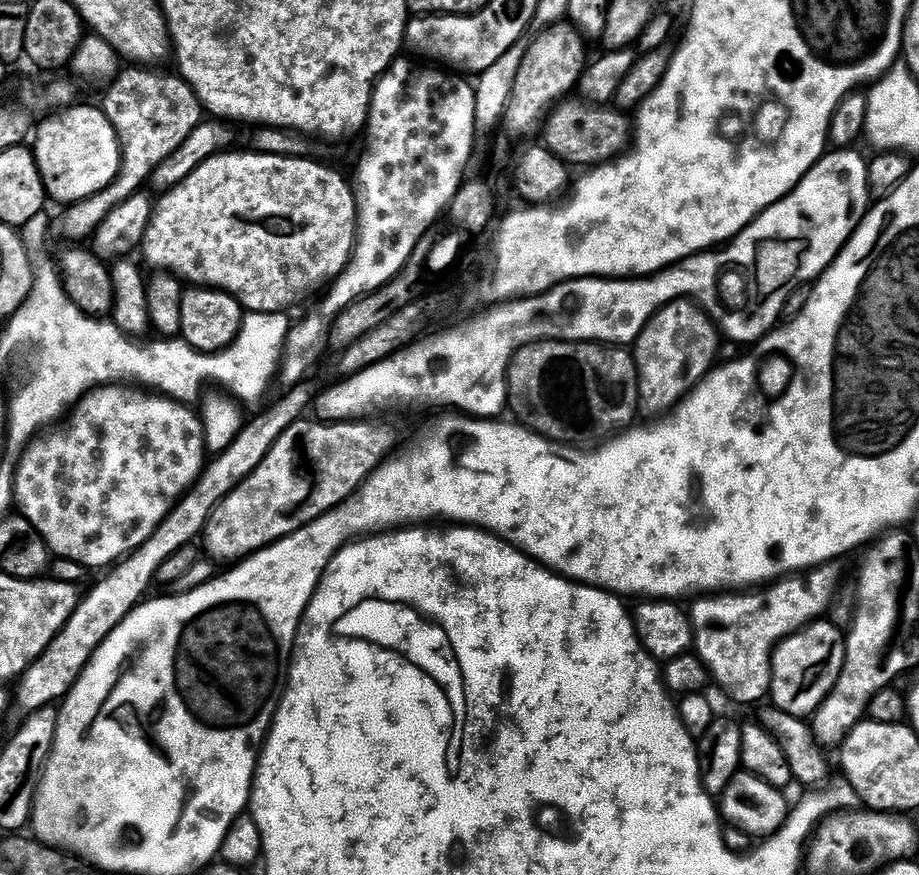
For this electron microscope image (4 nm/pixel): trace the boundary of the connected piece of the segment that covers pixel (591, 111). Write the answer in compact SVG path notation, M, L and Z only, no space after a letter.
M582 98L565 99L558 104L547 117L544 124L544 144L565 163L588 164L584 166L596 166L611 161L622 149L626 134L630 132L623 113L612 111L608 106L601 106Z

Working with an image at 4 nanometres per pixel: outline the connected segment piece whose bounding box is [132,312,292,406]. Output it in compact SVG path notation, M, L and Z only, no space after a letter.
M248 312L236 340L221 356L199 353L180 338L158 338L158 341L142 342L141 351L156 352L156 356L152 356L152 368L144 368L144 376L140 376L140 372L132 372L133 381L146 388L150 386L152 388L149 389L177 403L190 406L201 399L200 385L214 378L222 380L233 397L252 404L265 394L271 380L275 379L276 363L283 355L285 338L292 325L291 319L286 317L281 312Z

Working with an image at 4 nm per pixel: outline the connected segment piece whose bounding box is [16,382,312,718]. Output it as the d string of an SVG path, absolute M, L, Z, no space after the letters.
M305 382L298 384L295 388L289 389L286 395L258 424L256 422L247 423L230 447L224 452L219 453L212 461L205 467L201 476L193 484L192 488L188 490L177 501L175 507L169 512L166 519L156 528L155 534L151 536L140 548L131 553L128 557L119 561L94 588L94 590L84 599L84 597L77 603L75 611L72 612L71 617L67 623L64 624L63 630L58 633L55 639L52 640L47 650L27 669L19 681L19 688L16 692L16 710L26 718L35 713L40 708L49 707L52 703L63 699L69 690L76 684L77 678L84 671L85 666L89 663L96 648L103 642L109 634L133 611L137 604L143 601L147 595L146 590L153 585L158 566L162 564L170 555L180 549L186 544L193 543L204 531L205 525L208 524L209 518L212 516L213 510L235 489L238 485L249 476L261 464L262 458L272 448L274 442L280 437L286 429L288 429L296 420L303 417L303 412L308 404L308 400L312 396L311 383Z

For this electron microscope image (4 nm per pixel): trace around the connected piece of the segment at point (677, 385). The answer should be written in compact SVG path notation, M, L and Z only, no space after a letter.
M685 298L675 300L650 318L650 322L636 338L634 355L640 375L639 411L648 416L663 417L712 371L720 348L718 329L699 304Z

